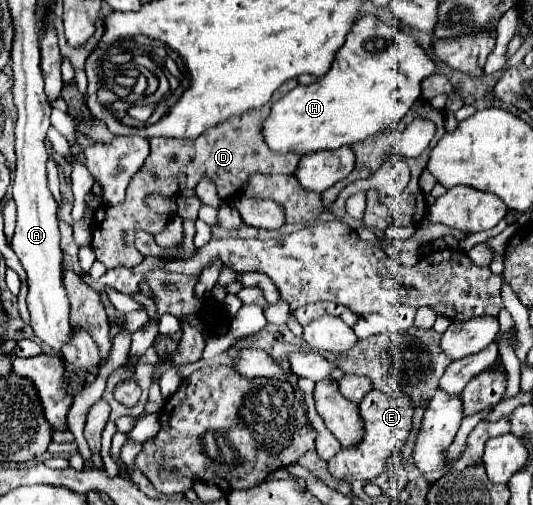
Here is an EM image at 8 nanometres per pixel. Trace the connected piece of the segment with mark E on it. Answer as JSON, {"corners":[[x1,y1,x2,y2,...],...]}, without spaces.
{"corners":[[372,389,360,403,360,411,362,411,362,419,366,421,366,437,364,441,360,441,358,445,354,445,354,449,342,449,338,451,330,461,328,461,328,469,334,477,344,479,348,483,356,481,356,479,376,479,384,467,386,461,392,453,406,445,408,435,412,431,412,415,414,415,414,405,412,399,406,395,398,395,398,397,390,397,378,389]]}

